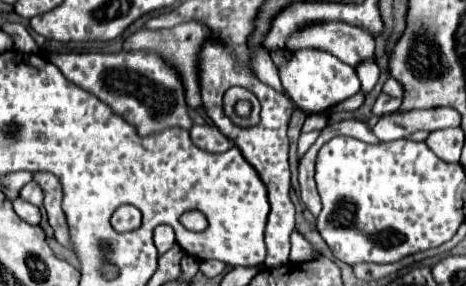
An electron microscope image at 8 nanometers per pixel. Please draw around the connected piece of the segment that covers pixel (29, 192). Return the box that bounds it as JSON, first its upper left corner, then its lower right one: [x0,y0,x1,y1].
[20,181,44,207]

